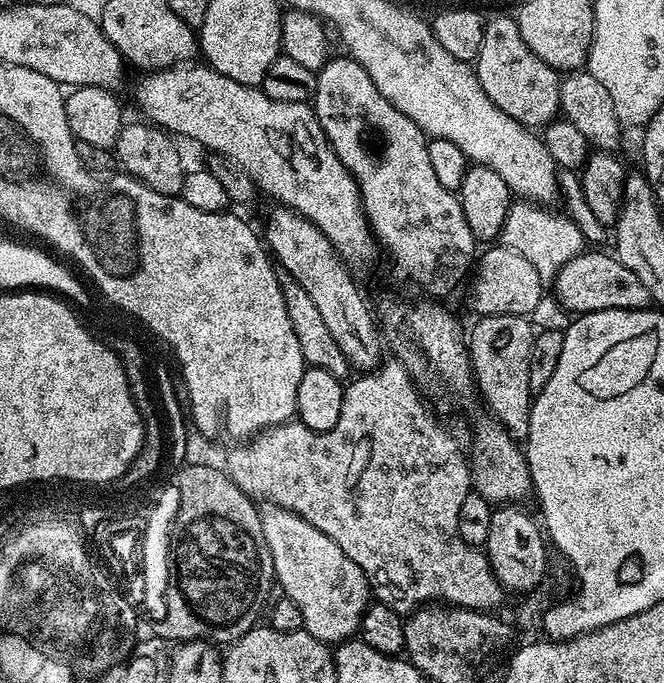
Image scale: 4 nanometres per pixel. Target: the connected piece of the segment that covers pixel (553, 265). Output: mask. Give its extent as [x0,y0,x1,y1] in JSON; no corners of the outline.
[498,202,586,282]

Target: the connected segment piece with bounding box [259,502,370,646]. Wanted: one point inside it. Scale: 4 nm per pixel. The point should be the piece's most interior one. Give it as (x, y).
(331, 592)

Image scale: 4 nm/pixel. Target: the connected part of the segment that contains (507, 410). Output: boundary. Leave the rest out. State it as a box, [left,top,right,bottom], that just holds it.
[467,316,534,438]

